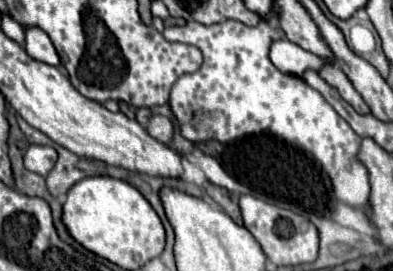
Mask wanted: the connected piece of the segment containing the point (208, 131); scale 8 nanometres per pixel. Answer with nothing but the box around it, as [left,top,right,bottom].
[164,19,370,212]

